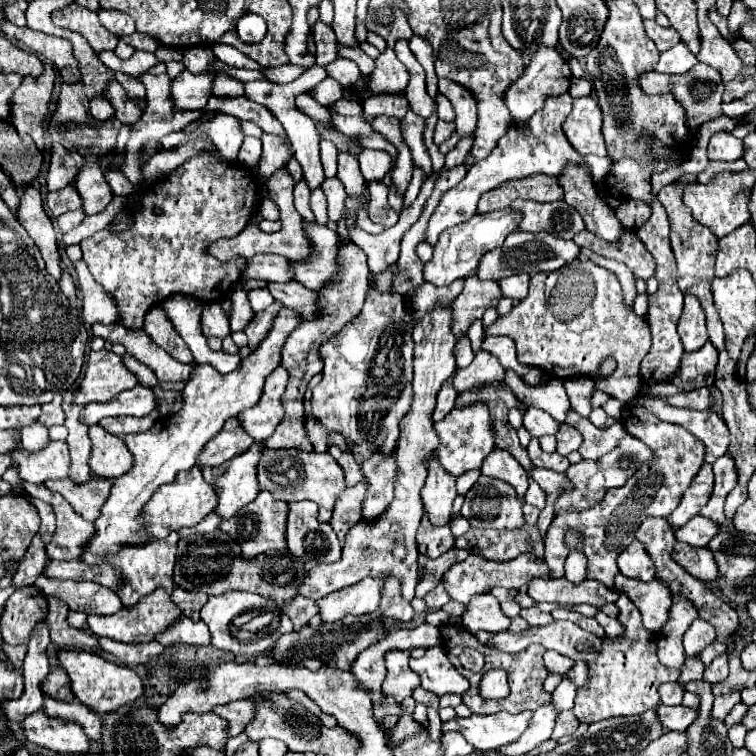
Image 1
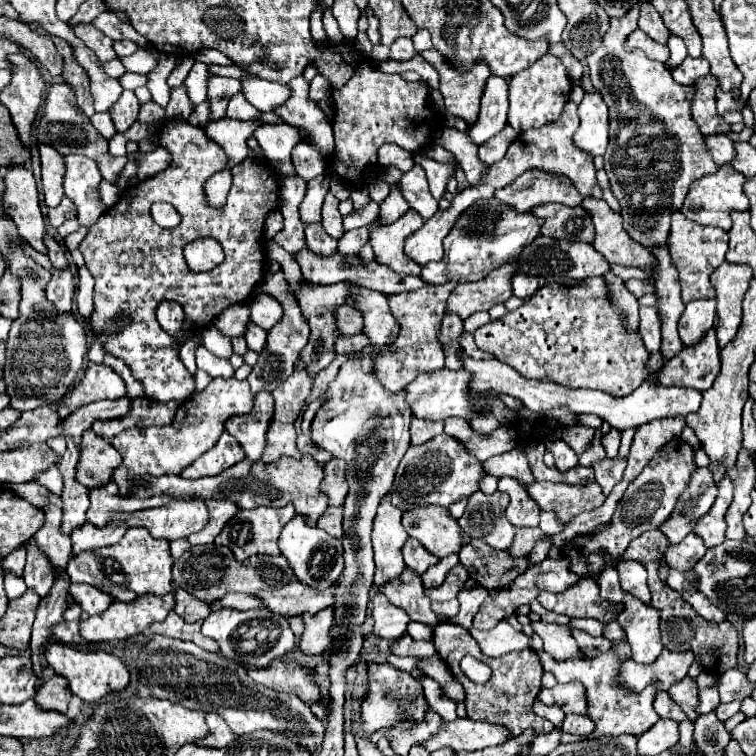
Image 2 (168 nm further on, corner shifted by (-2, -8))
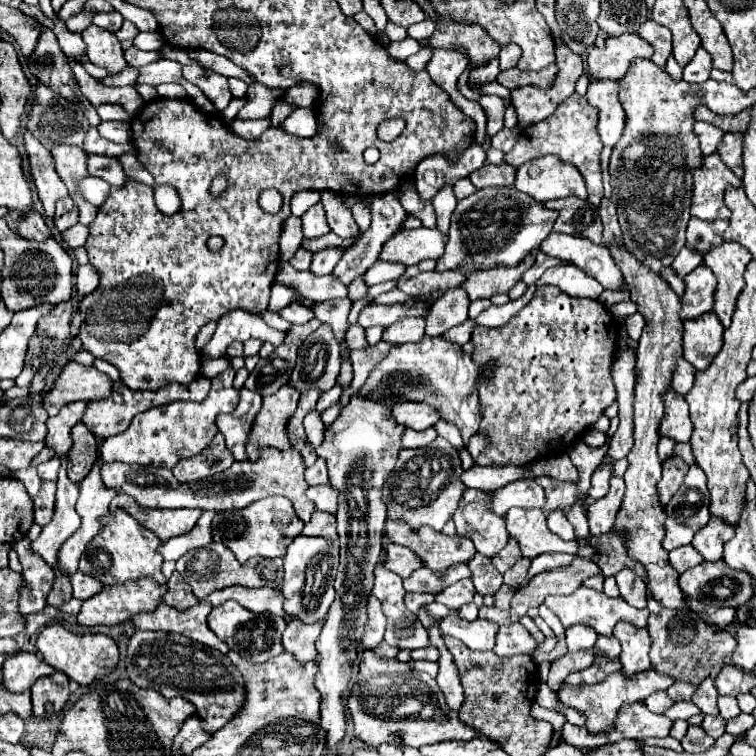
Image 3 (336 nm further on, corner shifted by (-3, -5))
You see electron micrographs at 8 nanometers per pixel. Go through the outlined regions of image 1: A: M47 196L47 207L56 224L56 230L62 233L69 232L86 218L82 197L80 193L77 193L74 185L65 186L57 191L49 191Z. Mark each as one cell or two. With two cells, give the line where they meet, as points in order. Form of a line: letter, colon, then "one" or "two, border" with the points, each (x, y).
A: two, border (82, 209), (65, 211), (53, 219)

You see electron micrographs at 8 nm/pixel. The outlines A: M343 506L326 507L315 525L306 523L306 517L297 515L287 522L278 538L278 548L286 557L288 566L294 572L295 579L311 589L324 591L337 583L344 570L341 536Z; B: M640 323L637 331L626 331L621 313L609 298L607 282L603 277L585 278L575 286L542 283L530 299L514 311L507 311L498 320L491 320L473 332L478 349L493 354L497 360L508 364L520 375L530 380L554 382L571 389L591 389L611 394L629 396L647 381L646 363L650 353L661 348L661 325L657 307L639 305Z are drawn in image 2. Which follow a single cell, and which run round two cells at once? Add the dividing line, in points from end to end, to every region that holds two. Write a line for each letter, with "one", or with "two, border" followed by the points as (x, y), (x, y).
A: two, border (315, 525), (335, 538), (340, 539)
B: two, border (637, 330), (643, 345), (650, 352)

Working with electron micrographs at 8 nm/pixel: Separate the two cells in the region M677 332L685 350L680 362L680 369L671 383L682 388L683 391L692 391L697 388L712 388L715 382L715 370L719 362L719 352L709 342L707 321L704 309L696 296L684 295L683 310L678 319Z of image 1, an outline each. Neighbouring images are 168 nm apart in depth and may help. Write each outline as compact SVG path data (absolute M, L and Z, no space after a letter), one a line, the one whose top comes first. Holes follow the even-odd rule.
M684 295L677 332L685 352L700 350L704 343L709 342L704 309L696 296Z
M710 342L704 343L700 350L685 352L682 355L680 369L671 383L692 391L697 388L712 388L715 382L715 370L719 362L719 352Z

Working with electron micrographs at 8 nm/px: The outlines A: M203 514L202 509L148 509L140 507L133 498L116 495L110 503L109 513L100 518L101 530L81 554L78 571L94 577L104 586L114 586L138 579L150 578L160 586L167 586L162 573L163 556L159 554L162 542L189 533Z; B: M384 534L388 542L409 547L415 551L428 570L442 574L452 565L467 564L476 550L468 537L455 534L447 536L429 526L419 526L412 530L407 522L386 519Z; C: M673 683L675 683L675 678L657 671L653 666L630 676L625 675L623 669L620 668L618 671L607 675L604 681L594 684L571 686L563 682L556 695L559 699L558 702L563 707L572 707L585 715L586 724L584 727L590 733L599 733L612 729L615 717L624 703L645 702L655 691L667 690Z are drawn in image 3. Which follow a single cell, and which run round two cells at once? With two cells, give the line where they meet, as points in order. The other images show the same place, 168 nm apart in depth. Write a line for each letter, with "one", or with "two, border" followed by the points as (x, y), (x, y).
A: two, border (102, 528), (112, 519), (113, 514), (118, 509), (124, 509), (148, 528), (161, 542)
B: one
C: one

